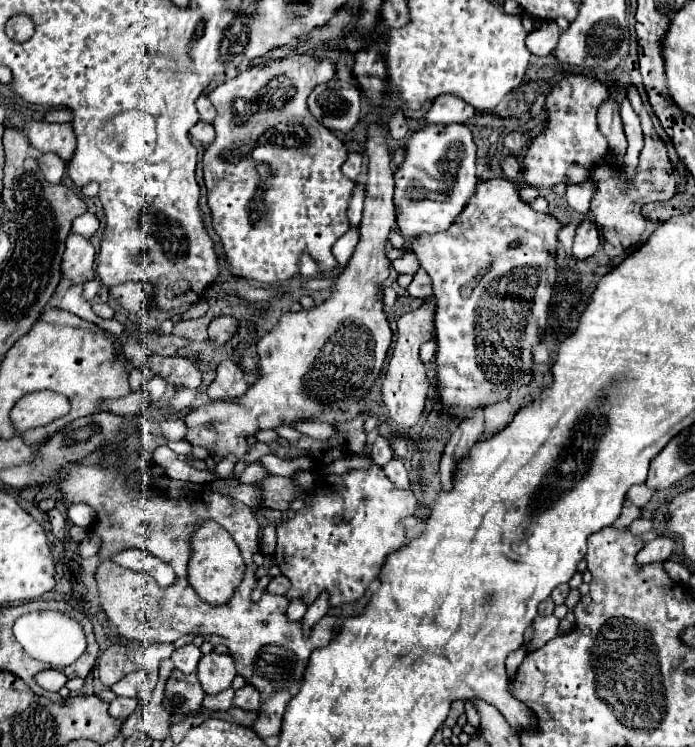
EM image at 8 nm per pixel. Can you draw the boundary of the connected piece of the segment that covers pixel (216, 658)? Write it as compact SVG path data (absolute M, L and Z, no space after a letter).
M209 653L209 655L203 655L197 665L199 683L207 695L217 695L217 693L229 689L235 675L237 675L237 671L235 671L233 659L229 655Z

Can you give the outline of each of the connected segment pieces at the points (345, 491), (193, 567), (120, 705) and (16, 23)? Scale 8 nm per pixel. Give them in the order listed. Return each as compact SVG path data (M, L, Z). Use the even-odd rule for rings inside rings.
M373 465L369 471L353 469L345 475L321 475L317 487L309 493L299 495L299 499L309 499L309 505L297 511L293 519L277 527L277 549L273 559L281 573L291 581L291 589L287 591L289 599L303 597L311 605L321 591L329 591L333 607L357 601L365 595L371 581L377 579L377 575L381 573L381 565L385 563L387 555L395 553L397 549L405 547L405 543L409 543L401 521L415 513L417 499L413 491L397 489L377 465Z
M203 521L193 531L191 549L193 549L193 553L191 553L189 569L187 569L189 585L193 585L195 593L205 603L209 603L209 605L225 605L225 601L229 601L229 597L233 597L241 577L245 575L245 563L243 563L243 557L241 557L241 553L237 549L237 543L215 521Z
M115 697L111 703L109 703L109 715L119 719L119 721L125 721L137 707L137 699L127 699L127 697Z
M13 15L7 21L7 35L17 43L27 41L29 37L33 37L33 33L35 33L35 23L27 15Z

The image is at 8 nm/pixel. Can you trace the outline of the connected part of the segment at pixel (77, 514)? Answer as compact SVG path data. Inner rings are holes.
M71 505L67 509L67 517L73 525L79 525L79 527L89 527L93 523L93 509L89 505Z

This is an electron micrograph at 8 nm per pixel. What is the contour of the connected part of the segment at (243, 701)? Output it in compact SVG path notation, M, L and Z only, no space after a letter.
M245 685L235 691L233 705L243 711L259 711L259 693L253 685Z

